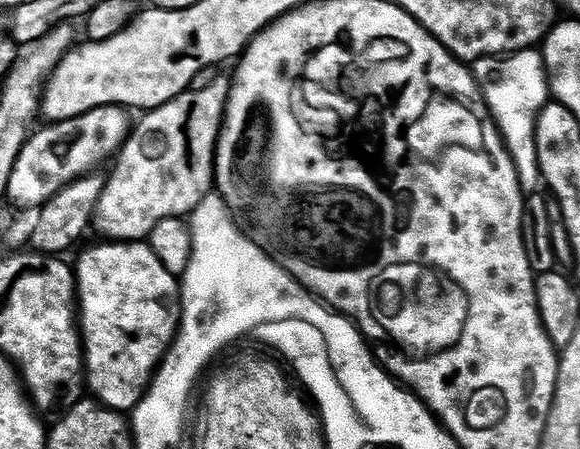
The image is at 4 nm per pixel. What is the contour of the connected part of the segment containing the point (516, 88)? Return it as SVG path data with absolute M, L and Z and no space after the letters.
M533 48L501 57L482 57L473 62L472 72L474 82L482 91L482 99L486 103L489 116L494 118L494 124L506 142L506 150L514 160L523 194L539 192L543 178L542 168L538 162L534 125L538 122L538 114L548 104L548 98L551 96L541 52Z

